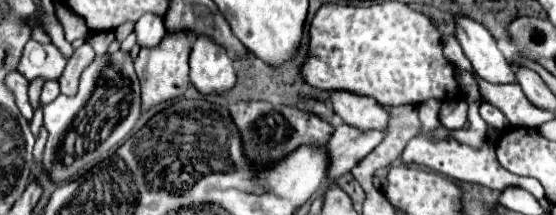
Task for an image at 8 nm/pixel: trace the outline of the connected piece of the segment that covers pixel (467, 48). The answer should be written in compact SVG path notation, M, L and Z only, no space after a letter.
M456 16L456 40L462 46L462 52L472 62L474 70L484 78L486 82L494 84L508 84L514 82L514 68L510 62L502 56L502 52L496 46L496 40L492 34L470 16Z

